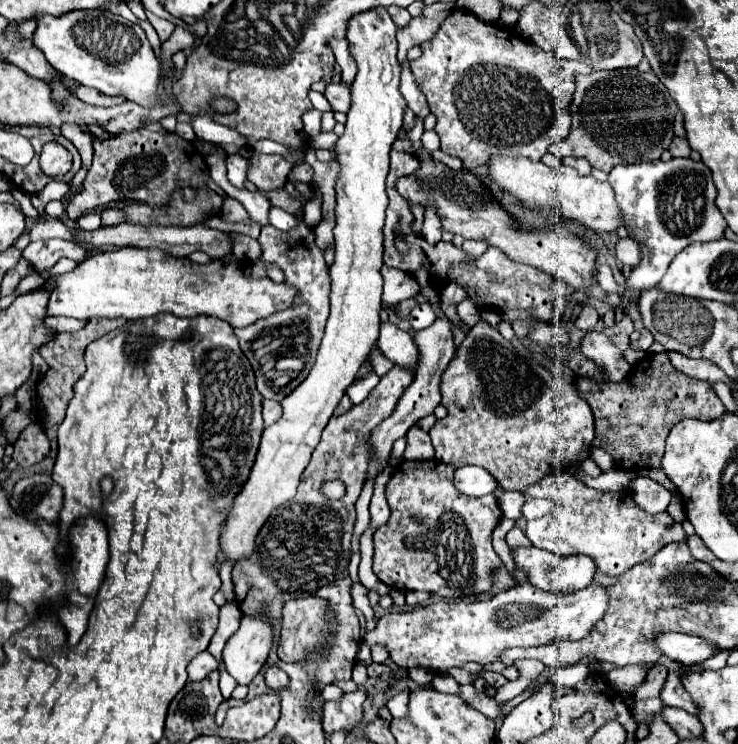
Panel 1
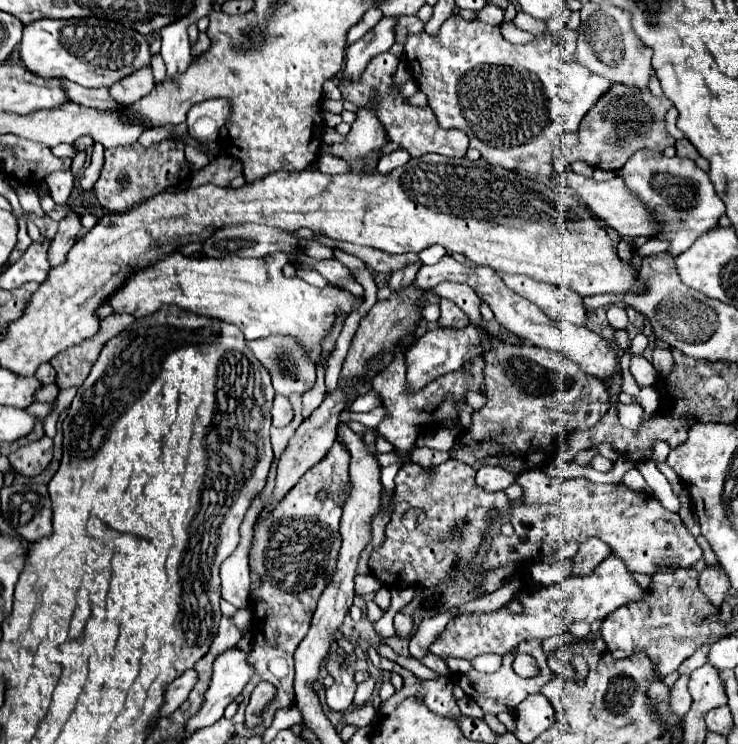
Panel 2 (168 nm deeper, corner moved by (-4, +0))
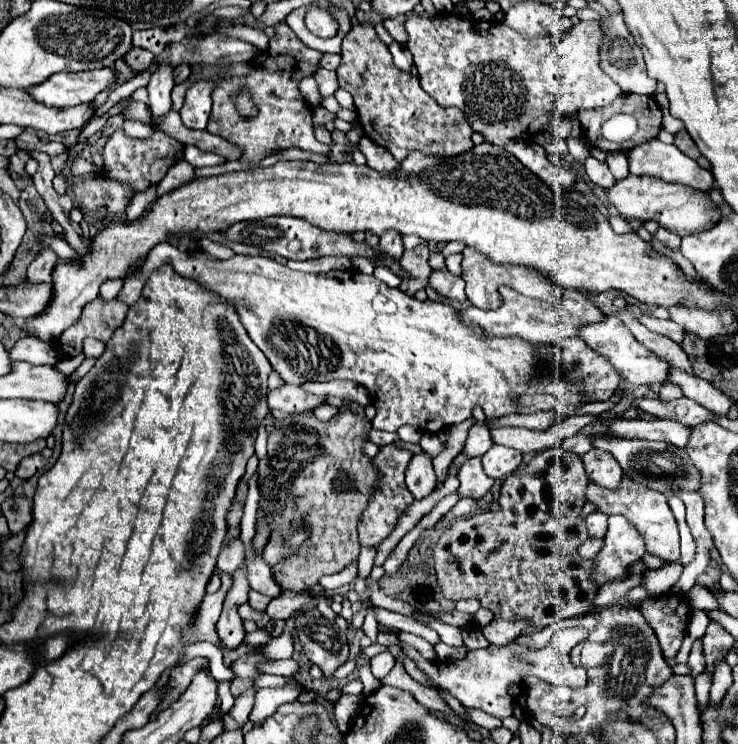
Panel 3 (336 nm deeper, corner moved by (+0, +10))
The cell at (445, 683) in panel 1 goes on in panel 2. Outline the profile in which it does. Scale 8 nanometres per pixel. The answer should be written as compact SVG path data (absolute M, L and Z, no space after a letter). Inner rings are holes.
M462 697L460 701L458 701L458 707L460 707L460 713L462 715L466 715L466 717L484 717L484 711L480 709L480 705L478 703L474 703L474 701L470 701L468 697Z

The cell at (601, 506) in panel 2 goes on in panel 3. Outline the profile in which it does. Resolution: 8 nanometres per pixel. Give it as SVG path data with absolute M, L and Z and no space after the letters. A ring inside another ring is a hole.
M624 479L622 485L618 487L618 491L610 491L610 489L604 489L604 487L598 487L598 485L590 483L588 485L588 501L594 503L596 509L606 513L606 515L624 515L624 517L628 517L628 521L632 521L632 525L636 525L636 529L644 537L648 553L658 555L666 563L680 561L678 523L676 523L674 513L668 505L668 499L662 493L656 493L656 491L648 489L646 485L640 485L636 481Z

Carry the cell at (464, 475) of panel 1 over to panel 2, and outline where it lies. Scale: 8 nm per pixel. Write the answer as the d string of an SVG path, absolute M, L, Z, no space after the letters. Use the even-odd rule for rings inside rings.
M482 467L476 471L476 485L484 491L504 491L514 483L516 475L504 471L502 467Z

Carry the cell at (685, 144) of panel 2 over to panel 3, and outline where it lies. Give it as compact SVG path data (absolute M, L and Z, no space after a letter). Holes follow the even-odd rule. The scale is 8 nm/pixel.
M682 129L680 133L676 133L676 141L674 141L674 145L676 145L682 153L686 153L688 157L692 157L692 159L698 159L698 157L700 157L700 151L698 151L696 143L692 141L692 137L688 135L686 129Z

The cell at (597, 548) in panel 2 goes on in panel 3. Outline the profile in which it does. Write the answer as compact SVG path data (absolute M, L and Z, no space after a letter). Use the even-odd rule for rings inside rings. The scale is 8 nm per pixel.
M592 511L586 517L586 527L590 537L604 537L606 535L606 525L608 525L608 517L600 511Z

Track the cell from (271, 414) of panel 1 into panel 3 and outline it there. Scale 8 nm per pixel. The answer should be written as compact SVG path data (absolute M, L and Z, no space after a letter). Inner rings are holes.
M282 385L278 389L268 391L268 405L282 413L314 411L324 403L326 403L326 397L306 393L302 387L294 387L294 385Z

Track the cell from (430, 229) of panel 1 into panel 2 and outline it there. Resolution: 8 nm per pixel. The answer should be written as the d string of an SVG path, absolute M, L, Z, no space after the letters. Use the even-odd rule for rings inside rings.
M432 245L432 247L428 247L428 249L424 249L424 251L420 253L420 259L422 259L424 265L434 265L434 263L438 263L444 255L446 255L446 249L444 249L444 247Z

